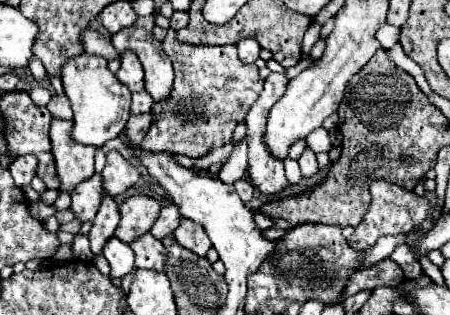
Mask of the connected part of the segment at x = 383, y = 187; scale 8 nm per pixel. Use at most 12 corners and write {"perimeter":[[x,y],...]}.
{"perimeter":[[371,183],[371,207],[347,239],[357,251],[419,227],[427,195]]}

